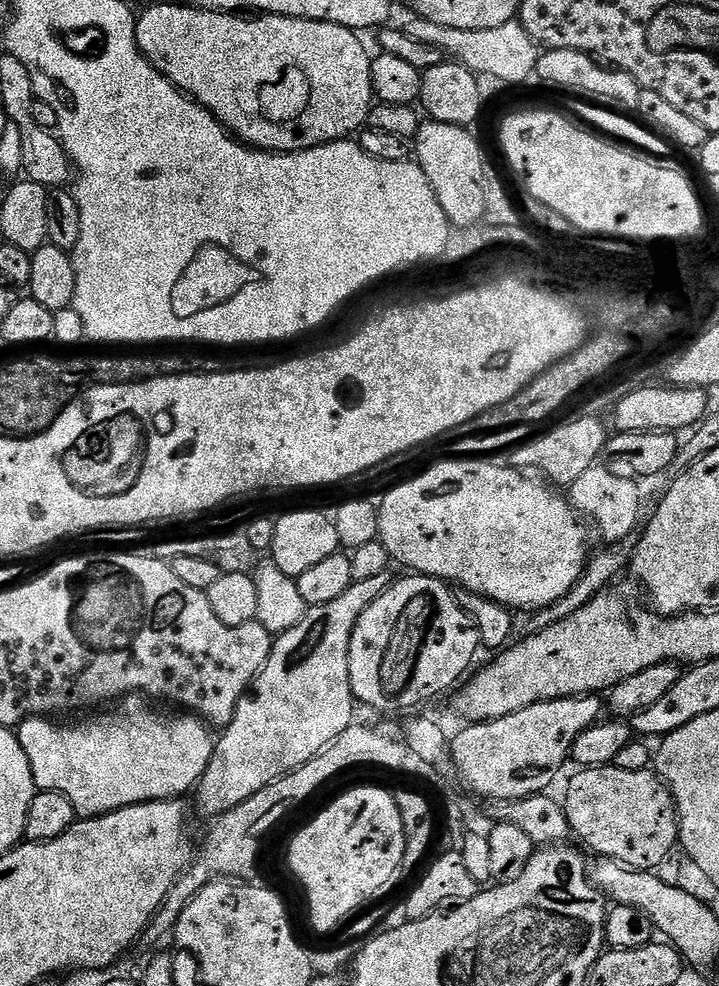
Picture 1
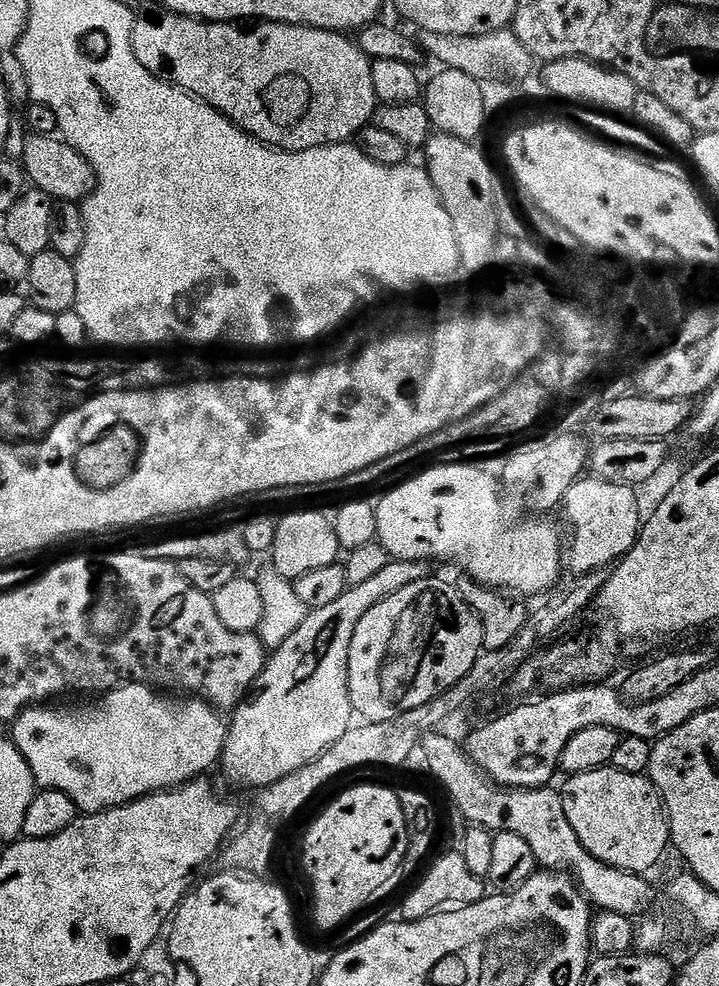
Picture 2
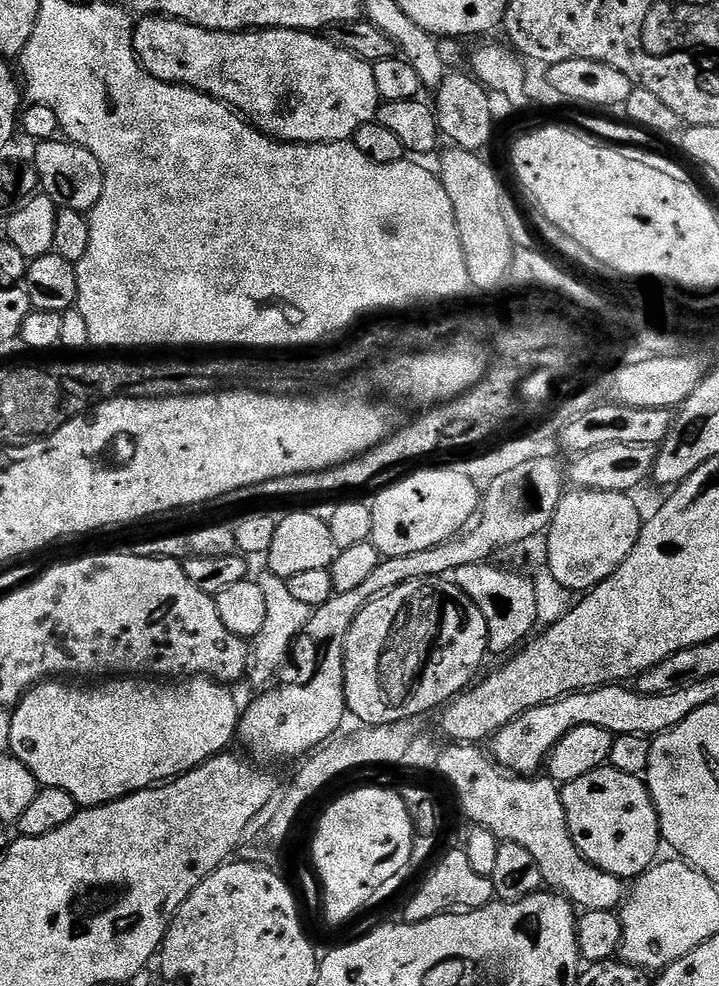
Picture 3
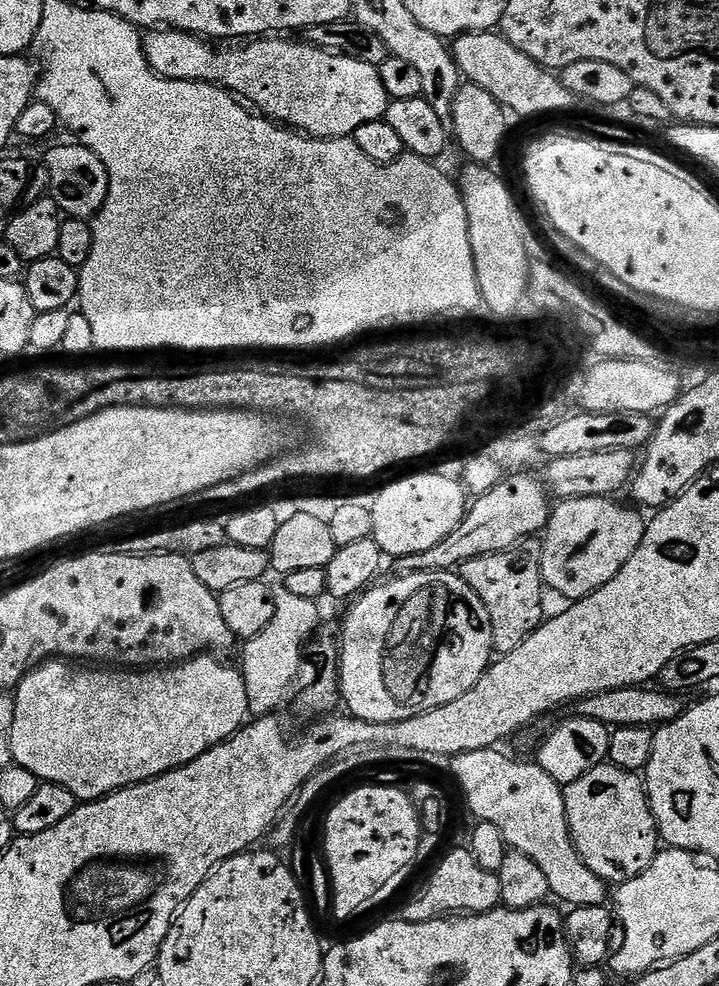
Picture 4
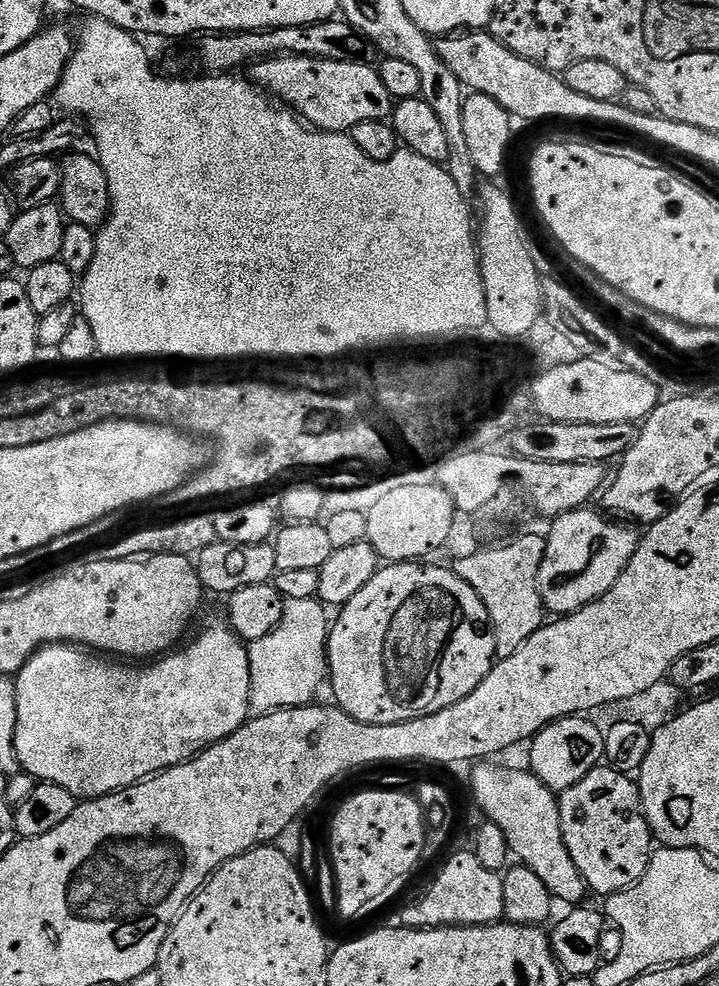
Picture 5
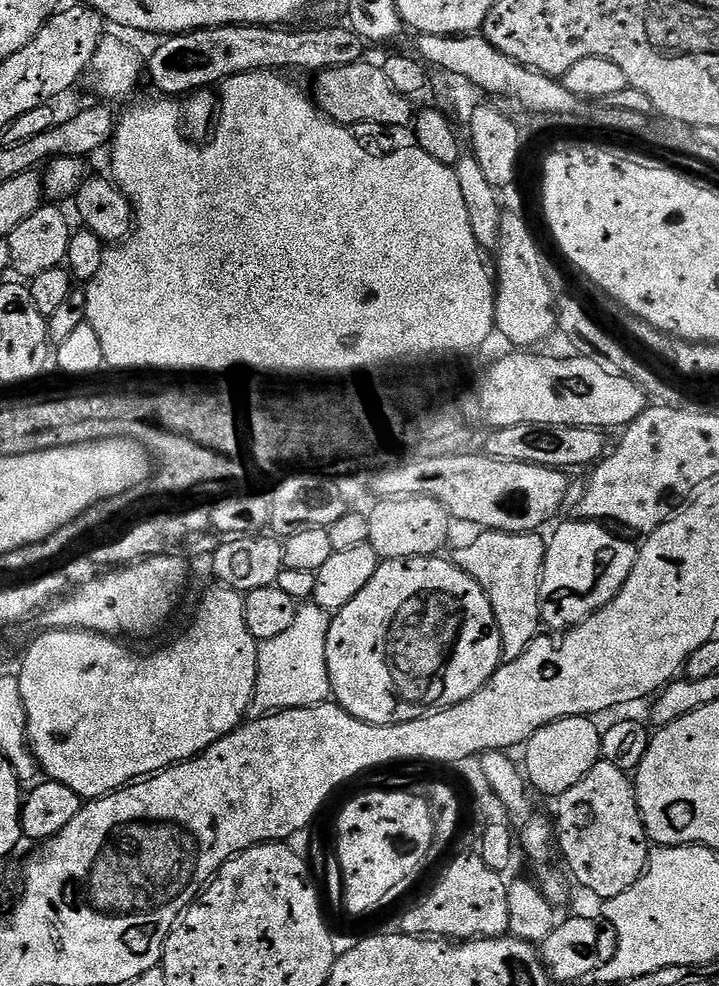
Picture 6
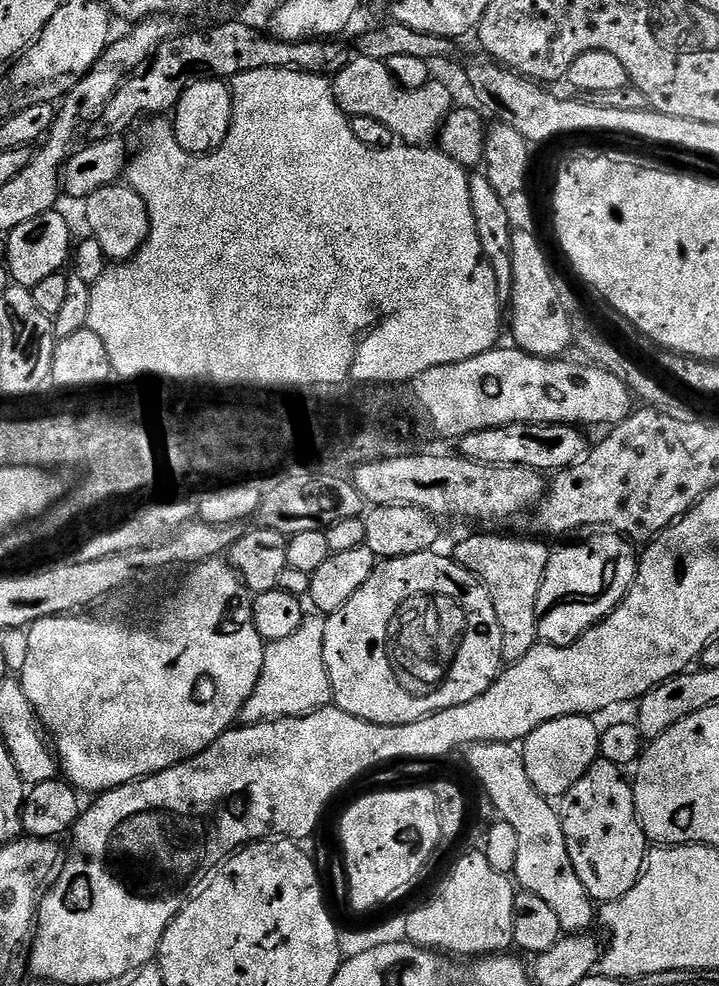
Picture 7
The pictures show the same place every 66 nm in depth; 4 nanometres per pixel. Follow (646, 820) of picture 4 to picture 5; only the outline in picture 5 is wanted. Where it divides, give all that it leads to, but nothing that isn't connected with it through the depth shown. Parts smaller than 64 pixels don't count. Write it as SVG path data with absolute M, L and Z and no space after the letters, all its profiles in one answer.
M611 766L595 768L582 782L559 793L562 834L585 885L601 898L625 892L644 877L652 861L654 837L644 816L637 781Z

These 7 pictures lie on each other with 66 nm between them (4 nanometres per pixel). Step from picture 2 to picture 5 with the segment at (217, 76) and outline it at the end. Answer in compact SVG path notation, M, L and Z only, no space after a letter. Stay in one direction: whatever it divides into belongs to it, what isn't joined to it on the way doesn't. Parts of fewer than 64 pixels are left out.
M285 54L265 58L252 70L251 79L261 89L267 90L273 97L281 96L276 98L291 108L301 120L322 132L348 134L354 126L358 126L358 122L388 120L392 115L392 95L386 86L382 86L380 73L372 64Z

